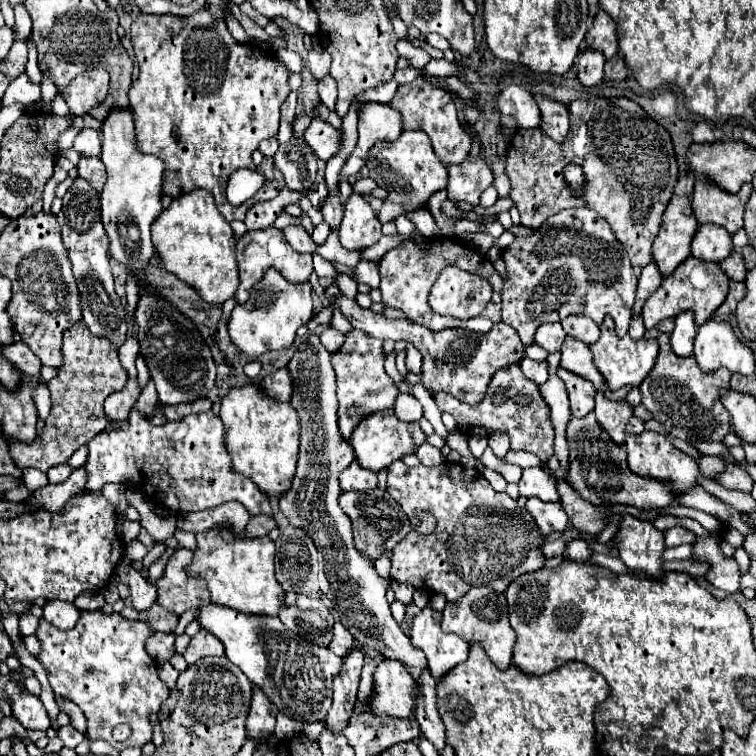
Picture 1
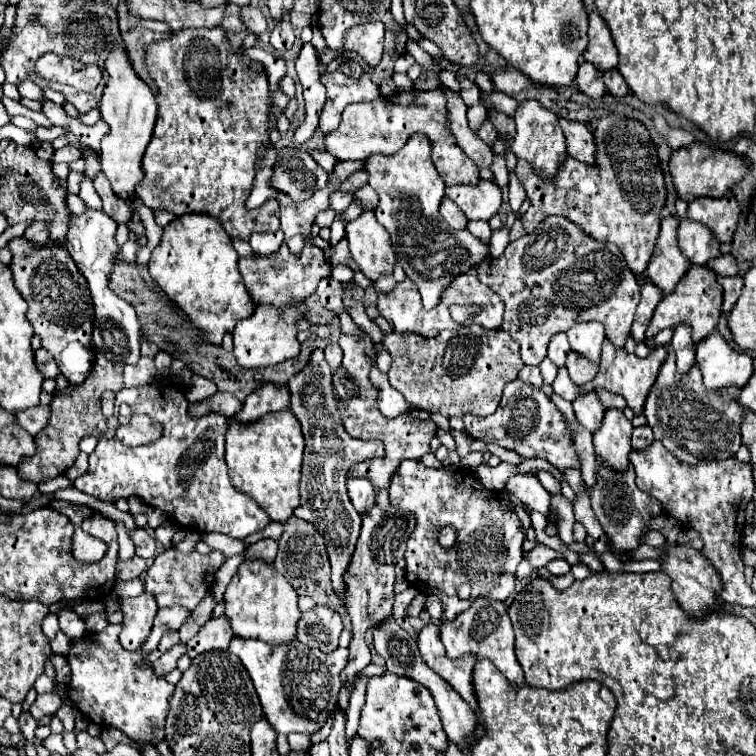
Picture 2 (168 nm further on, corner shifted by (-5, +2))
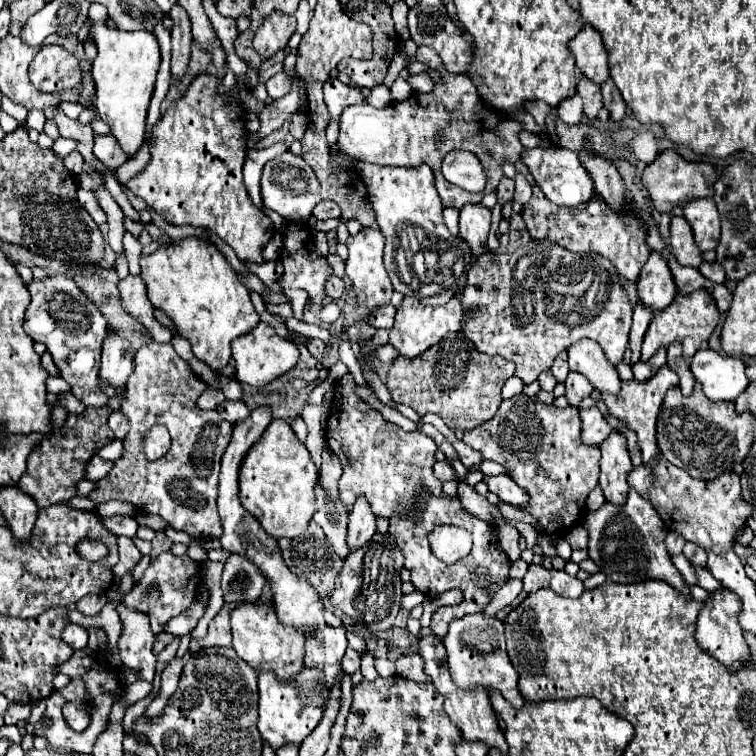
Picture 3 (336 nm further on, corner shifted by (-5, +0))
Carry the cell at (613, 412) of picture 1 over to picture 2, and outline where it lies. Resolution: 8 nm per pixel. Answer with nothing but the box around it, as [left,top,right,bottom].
[593,408,633,472]

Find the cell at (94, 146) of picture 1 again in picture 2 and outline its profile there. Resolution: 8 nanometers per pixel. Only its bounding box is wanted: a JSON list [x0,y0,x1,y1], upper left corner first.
[81,148,101,180]

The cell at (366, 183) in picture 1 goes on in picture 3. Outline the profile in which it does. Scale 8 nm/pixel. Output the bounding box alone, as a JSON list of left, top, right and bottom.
[313,200,341,220]

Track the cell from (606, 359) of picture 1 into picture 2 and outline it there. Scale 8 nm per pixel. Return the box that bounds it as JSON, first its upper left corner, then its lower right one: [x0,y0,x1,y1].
[591,338,667,414]

